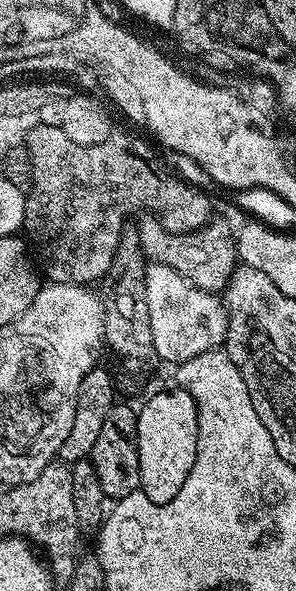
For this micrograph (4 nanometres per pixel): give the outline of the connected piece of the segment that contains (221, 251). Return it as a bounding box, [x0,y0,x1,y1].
[136,212,236,291]

